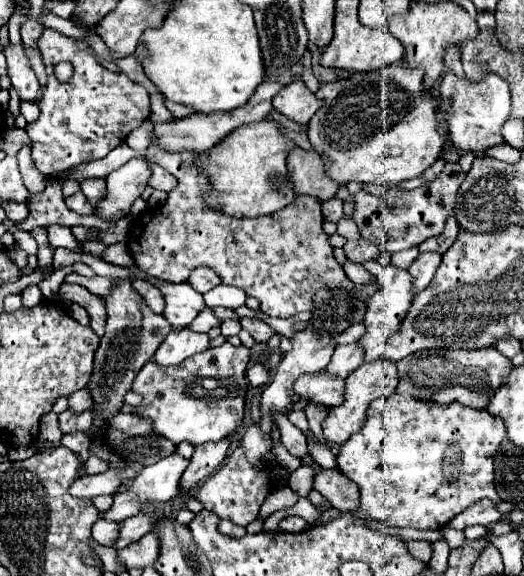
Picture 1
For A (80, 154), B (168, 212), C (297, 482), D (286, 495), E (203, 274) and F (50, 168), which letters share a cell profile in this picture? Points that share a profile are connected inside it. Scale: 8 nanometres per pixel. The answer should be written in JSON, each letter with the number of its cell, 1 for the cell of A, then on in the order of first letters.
{"A":1,"B":2,"C":3,"D":4,"E":5,"F":1}

